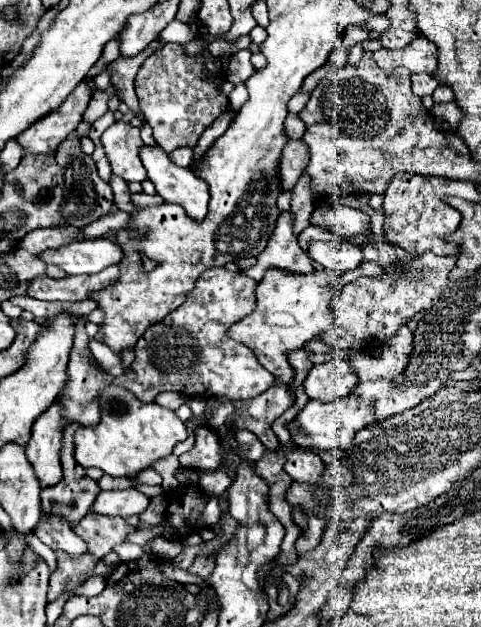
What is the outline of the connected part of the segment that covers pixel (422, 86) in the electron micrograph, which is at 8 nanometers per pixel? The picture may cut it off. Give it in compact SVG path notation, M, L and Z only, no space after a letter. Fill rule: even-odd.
M412 74L412 92L418 96L430 96L438 88L438 82L428 74Z

